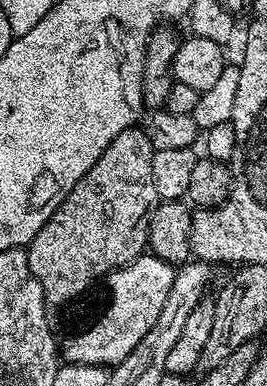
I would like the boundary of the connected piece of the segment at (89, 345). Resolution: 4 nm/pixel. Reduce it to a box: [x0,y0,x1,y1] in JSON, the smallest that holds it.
[61,253,176,369]

